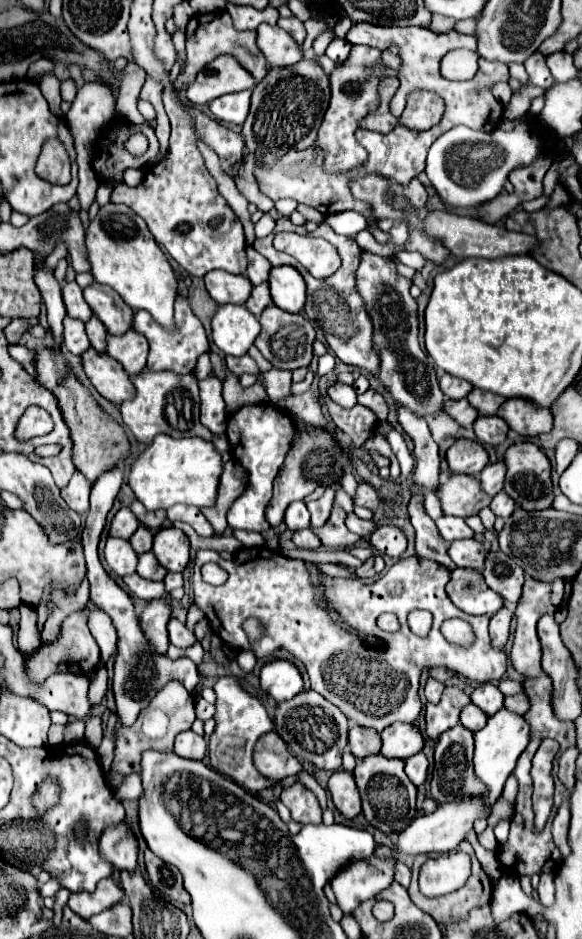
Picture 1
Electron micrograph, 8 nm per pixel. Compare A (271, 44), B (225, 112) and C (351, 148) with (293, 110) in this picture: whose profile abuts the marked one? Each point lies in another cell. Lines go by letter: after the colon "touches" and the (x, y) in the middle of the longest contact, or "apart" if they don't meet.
A: touches (289, 65)
B: touches (248, 108)
C: touches (325, 111)

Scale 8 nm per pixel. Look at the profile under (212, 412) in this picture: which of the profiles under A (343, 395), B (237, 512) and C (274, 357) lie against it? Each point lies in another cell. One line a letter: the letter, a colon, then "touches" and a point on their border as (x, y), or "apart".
A: apart
B: touches (226, 424)
C: apart

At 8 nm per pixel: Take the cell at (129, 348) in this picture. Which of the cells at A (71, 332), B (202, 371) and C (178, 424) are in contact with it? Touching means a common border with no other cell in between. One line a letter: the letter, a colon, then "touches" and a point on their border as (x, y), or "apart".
A: apart
B: apart
C: touches (138, 372)

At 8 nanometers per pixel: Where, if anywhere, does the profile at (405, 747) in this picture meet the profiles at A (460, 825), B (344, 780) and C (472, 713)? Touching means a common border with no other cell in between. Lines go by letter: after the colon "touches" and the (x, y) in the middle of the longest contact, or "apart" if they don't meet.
A: apart
B: apart
C: apart

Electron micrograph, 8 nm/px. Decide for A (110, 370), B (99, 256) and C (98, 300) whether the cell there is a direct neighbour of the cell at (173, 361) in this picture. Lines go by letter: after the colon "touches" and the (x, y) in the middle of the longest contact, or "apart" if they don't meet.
A: apart
B: touches (158, 322)
C: touches (132, 319)

